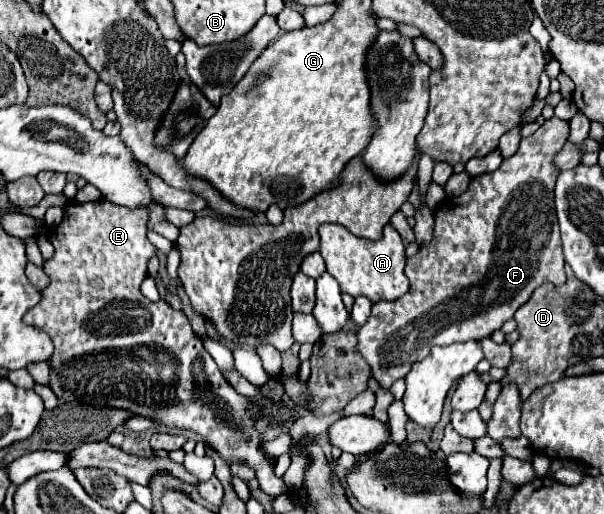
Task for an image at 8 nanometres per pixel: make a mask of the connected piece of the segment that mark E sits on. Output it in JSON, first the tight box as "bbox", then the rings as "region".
{"bbox":[24,199,286,497],"region":[[[106,199],[90,203],[70,201],[64,207],[62,223],[48,231],[54,255],[44,261],[42,267],[50,275],[50,283],[42,291],[40,303],[24,315],[24,323],[48,333],[54,343],[54,353],[48,359],[50,389],[62,401],[124,409],[136,417],[148,417],[158,425],[188,429],[228,463],[244,459],[244,463],[254,469],[260,489],[270,497],[278,497],[286,491],[286,485],[276,477],[276,465],[262,451],[260,431],[256,429],[260,405],[236,393],[234,387],[226,383],[182,311],[172,309],[164,301],[152,303],[140,295],[140,283],[146,277],[146,261],[156,251],[146,237],[146,219],[146,211],[126,209]]]}

